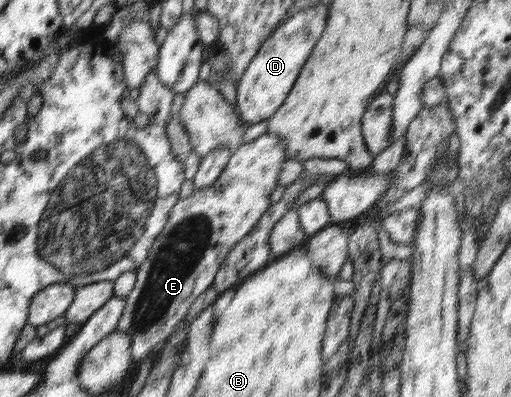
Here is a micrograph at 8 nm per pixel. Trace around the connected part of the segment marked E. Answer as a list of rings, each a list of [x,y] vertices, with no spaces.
[[[264,133],[248,143],[242,143],[229,158],[216,182],[203,189],[194,190],[187,199],[180,199],[170,214],[168,223],[151,246],[146,261],[137,269],[134,288],[125,298],[125,307],[116,331],[130,336],[131,358],[137,361],[160,347],[181,326],[190,305],[196,301],[216,278],[218,268],[226,261],[234,245],[256,226],[262,214],[271,206],[271,194],[278,184],[278,175],[288,159],[283,139]]]

